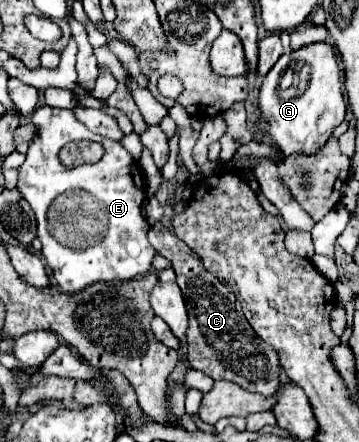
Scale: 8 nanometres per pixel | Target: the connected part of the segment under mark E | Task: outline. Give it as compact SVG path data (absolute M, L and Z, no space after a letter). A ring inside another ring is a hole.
M40 106L32 114L32 124L36 126L36 136L32 138L24 164L18 168L18 190L36 214L42 256L46 258L46 264L50 266L60 290L72 294L84 290L94 282L124 282L136 276L144 276L144 272L150 272L156 252L146 238L148 222L142 214L146 192L140 166L132 160L132 156L124 150L120 142L90 132L84 124L80 124L80 120L76 120L72 110ZM74 140L100 142L104 146L104 156L96 164L82 164L68 170L60 162L58 150Z

